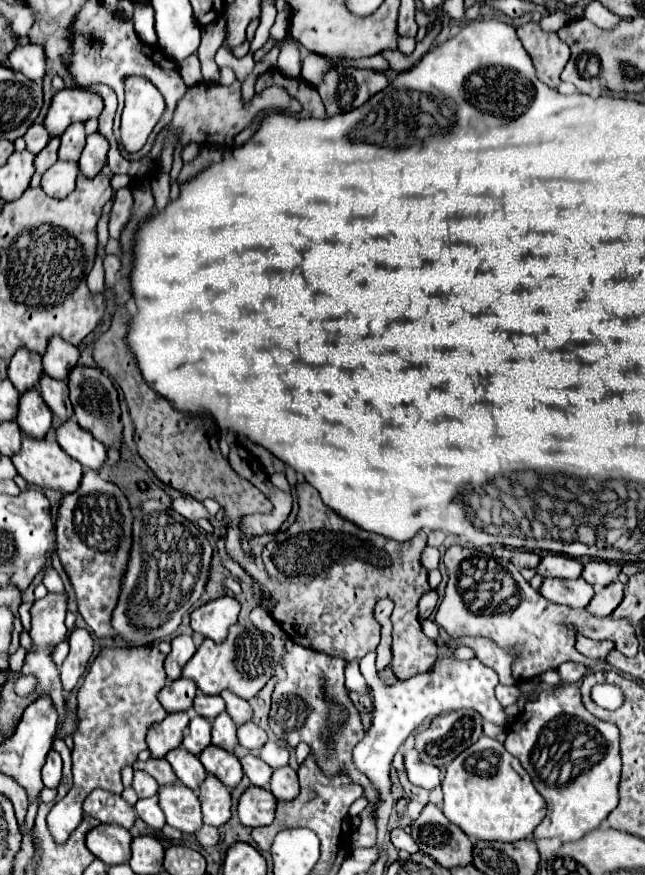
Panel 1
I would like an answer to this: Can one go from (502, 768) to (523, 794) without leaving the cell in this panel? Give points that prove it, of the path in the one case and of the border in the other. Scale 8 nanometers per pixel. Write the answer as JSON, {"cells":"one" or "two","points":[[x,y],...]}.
{"cells":"one","points":[[518,788]]}

